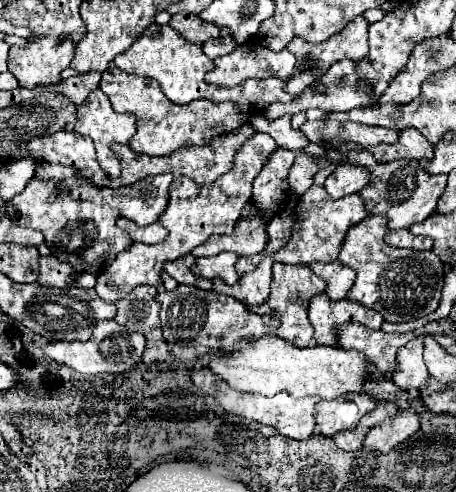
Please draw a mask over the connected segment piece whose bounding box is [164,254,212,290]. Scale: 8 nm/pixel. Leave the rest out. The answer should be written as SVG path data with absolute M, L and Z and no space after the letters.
M186 254L186 256L180 256L172 262L166 262L164 264L164 270L178 282L178 284L186 284L186 286L196 286L196 288L202 288L202 290L212 290L212 282L210 280L204 280L204 278L198 278L190 272L190 266L194 264L194 256L192 254Z

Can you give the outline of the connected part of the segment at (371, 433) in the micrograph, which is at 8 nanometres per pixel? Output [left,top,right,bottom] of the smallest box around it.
[362,410,420,454]

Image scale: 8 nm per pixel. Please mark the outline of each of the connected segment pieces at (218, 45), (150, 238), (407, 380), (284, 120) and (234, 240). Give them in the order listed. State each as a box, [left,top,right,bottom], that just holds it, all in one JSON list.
[[202,32,236,58],[120,218,168,244],[394,336,428,388],[250,114,310,152],[222,218,268,256]]

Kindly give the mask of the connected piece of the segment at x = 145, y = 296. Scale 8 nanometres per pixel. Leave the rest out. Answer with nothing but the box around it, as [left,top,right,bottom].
[114,286,170,366]

